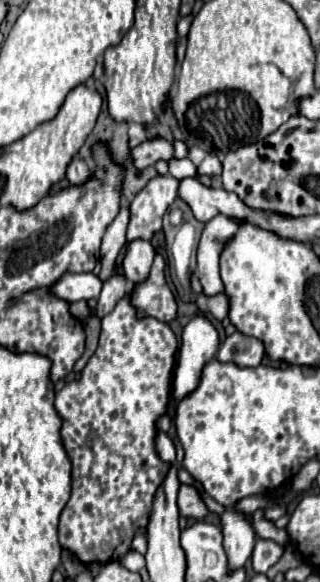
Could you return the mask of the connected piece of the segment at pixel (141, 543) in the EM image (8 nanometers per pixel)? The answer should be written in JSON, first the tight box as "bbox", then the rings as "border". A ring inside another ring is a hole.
{"bbox":[131,528,147,555],"border":[[[140,528],[132,541],[131,549],[138,551],[139,553],[145,555],[147,552],[147,537],[146,537],[146,529]]]}

